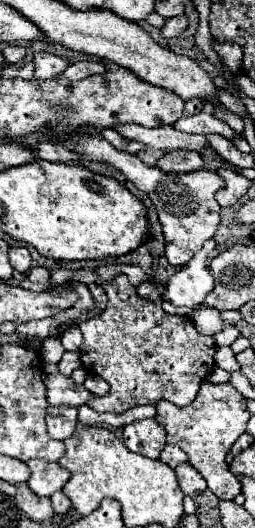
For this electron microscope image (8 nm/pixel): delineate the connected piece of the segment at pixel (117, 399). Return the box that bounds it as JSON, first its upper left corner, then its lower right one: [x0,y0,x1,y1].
[78,274,216,412]

